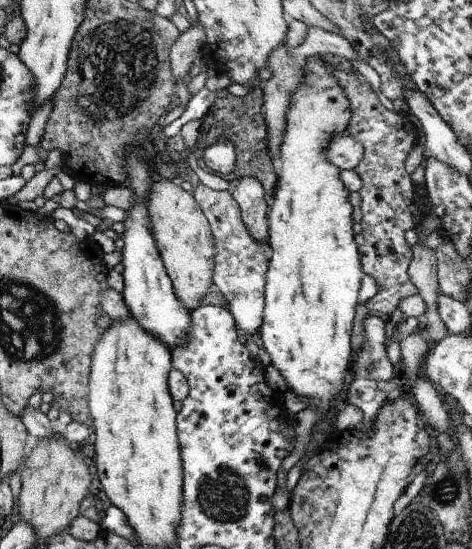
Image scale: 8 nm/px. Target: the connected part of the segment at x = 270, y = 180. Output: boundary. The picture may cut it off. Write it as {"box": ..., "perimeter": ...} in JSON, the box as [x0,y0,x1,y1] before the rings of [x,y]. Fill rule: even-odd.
{"box":[192,86,277,201],"perimeter":[[[260,86],[250,88],[249,92],[243,97],[232,96],[226,89],[218,90],[214,104],[205,112],[200,119],[201,127],[198,133],[197,148],[192,148],[192,154],[197,163],[201,165],[202,149],[204,145],[213,144],[217,138],[225,138],[235,145],[235,158],[232,172],[221,176],[224,181],[235,180],[235,178],[247,177],[255,178],[261,184],[266,198],[270,201],[275,192],[277,176],[274,162],[267,154],[265,144],[265,122],[262,115],[262,91]]]}

